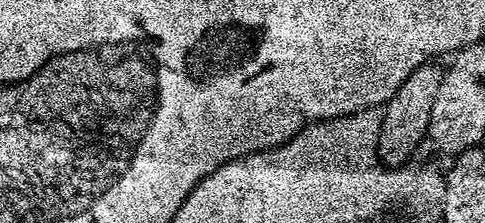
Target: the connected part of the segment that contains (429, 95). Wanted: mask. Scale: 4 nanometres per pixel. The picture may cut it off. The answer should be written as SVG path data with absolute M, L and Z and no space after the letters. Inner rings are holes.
M426 62L418 66L405 78L401 88L393 97L384 103L380 115L380 130L376 150L380 161L389 168L404 165L410 158L409 154L417 144L426 139L428 125L431 123L434 97L437 96L438 85L442 78L442 71Z

